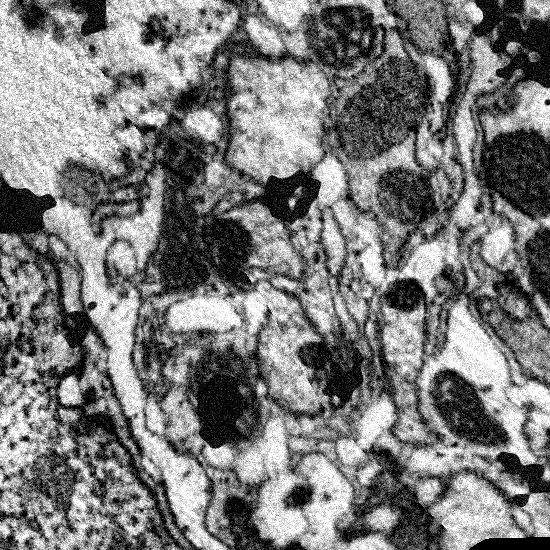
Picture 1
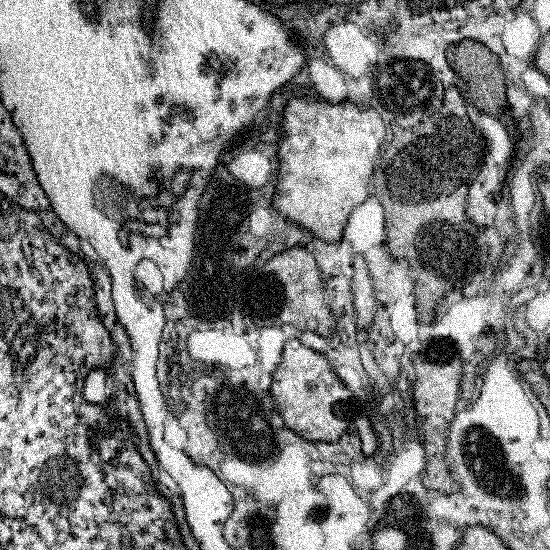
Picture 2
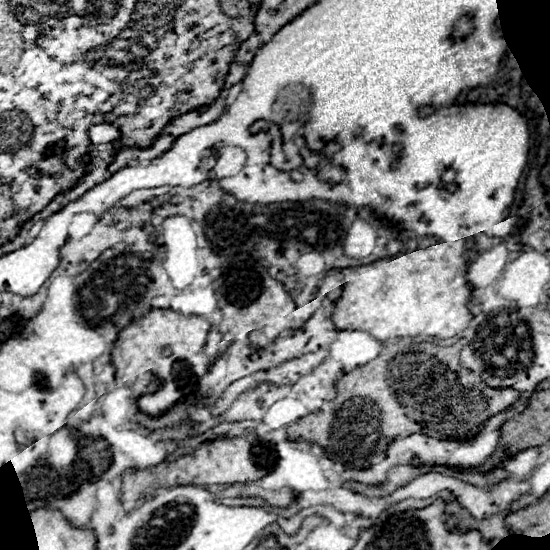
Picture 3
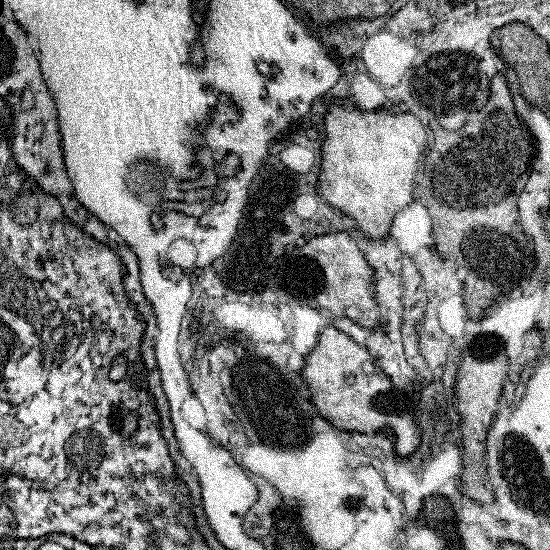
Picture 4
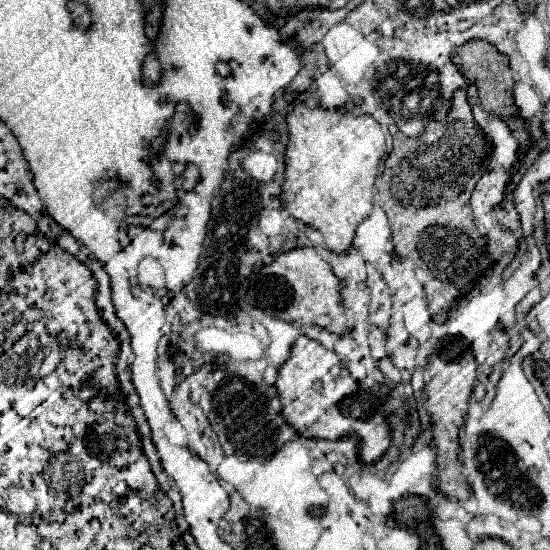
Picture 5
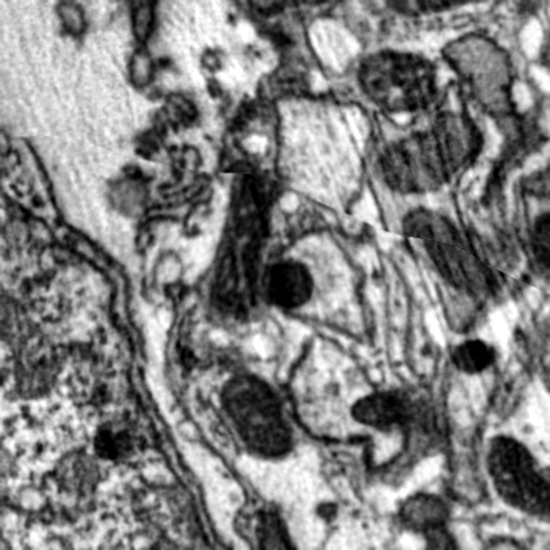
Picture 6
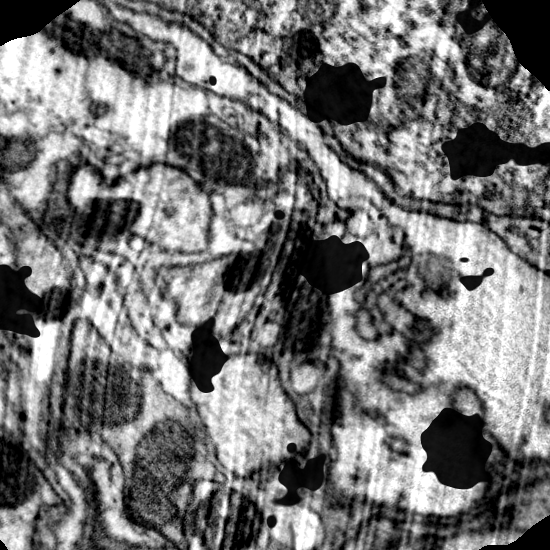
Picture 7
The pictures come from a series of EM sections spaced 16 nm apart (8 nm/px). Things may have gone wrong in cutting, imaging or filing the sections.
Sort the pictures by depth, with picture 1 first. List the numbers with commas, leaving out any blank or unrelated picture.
1, 2, 3, 4, 5, 6, 7

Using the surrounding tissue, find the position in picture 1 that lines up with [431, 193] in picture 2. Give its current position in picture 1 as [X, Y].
[384, 144]

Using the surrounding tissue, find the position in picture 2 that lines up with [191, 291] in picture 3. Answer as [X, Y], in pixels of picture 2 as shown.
[261, 349]

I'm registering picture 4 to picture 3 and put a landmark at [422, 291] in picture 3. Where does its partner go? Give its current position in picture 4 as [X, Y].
[370, 150]

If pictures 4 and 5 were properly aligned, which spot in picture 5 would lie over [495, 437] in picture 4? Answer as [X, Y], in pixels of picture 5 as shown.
[467, 435]

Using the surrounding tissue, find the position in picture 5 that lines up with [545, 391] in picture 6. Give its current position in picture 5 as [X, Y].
[526, 382]

